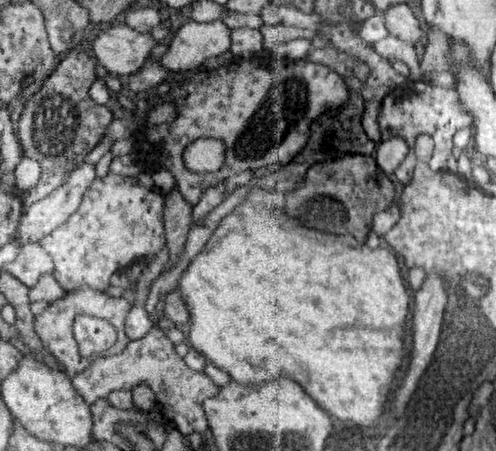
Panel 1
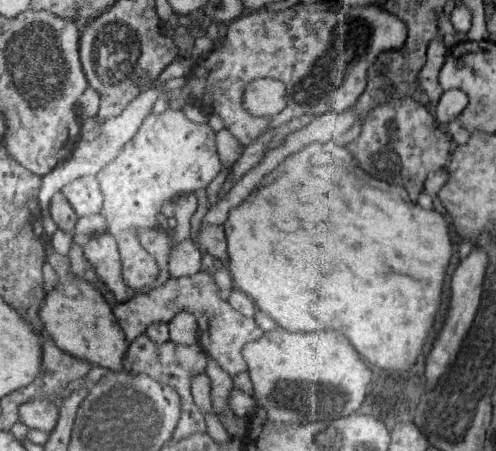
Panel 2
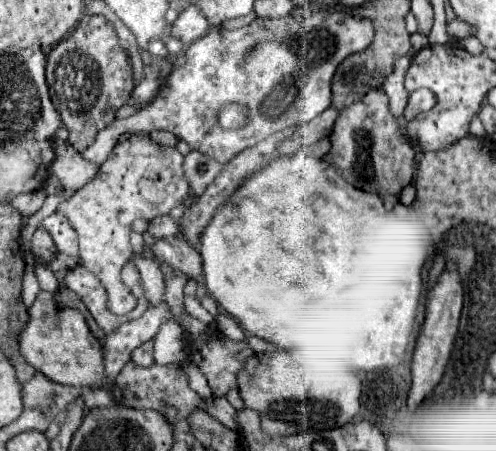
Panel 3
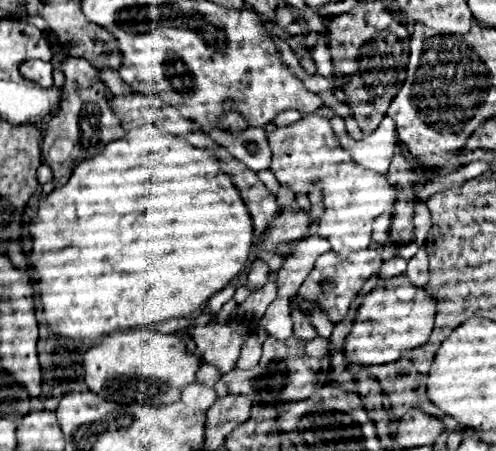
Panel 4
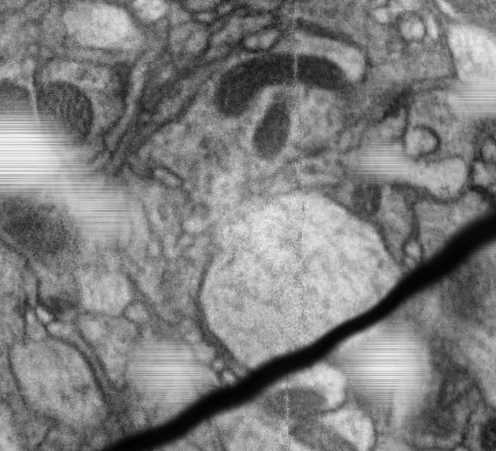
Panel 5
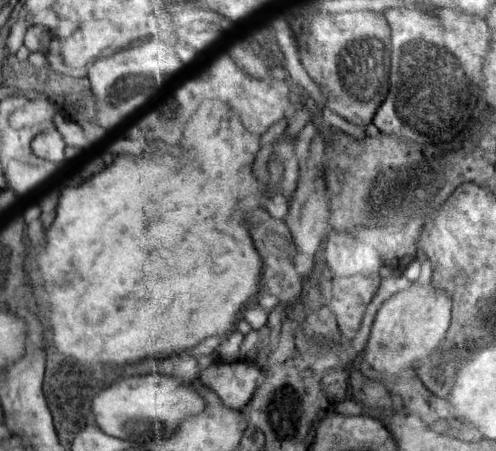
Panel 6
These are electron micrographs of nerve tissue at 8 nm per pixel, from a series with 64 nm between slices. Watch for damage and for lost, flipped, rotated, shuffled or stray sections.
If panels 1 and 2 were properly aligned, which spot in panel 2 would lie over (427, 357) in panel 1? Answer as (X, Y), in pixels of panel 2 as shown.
(469, 316)

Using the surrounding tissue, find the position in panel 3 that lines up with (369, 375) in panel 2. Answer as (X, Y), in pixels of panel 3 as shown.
(358, 385)

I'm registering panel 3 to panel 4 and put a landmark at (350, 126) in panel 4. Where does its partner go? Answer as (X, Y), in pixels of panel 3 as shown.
(103, 143)

